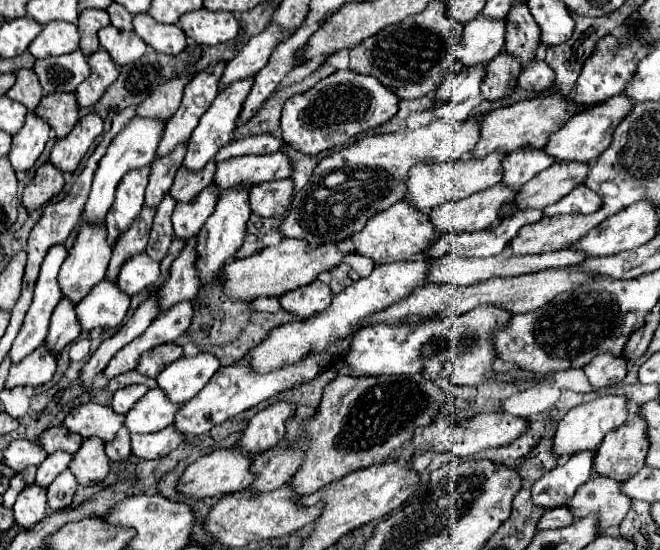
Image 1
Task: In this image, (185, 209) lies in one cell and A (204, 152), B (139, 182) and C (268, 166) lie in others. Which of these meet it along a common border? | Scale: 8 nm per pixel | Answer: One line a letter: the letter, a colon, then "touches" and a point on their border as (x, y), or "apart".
A: apart
B: apart
C: touches (216, 186)

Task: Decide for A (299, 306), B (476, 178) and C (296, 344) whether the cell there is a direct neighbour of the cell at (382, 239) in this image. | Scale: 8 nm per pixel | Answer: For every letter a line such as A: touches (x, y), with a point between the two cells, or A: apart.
A: apart
B: touches (414, 208)
C: touches (399, 261)

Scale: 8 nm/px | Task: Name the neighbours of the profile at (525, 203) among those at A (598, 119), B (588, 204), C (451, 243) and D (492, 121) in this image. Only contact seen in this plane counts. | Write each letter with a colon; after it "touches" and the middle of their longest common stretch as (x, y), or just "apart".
A: touches (572, 161)
B: touches (563, 196)
C: touches (520, 211)
D: apart

